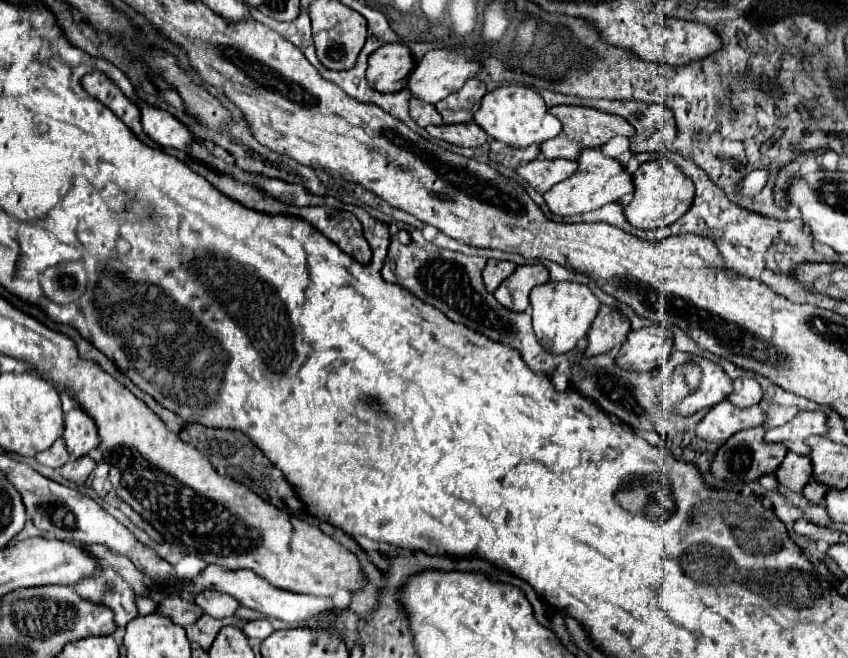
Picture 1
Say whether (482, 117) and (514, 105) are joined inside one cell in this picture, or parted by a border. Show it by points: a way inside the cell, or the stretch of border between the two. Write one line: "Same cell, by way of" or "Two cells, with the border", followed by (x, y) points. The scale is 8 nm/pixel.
Same cell, by way of (486, 110)

